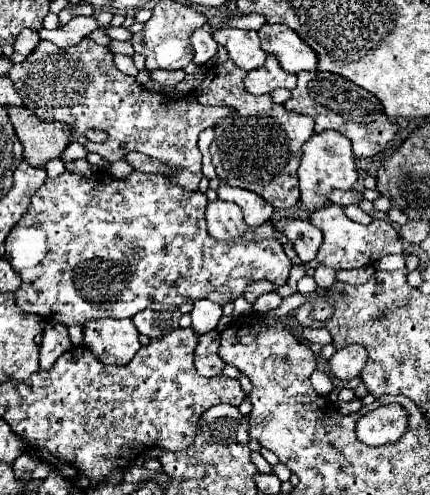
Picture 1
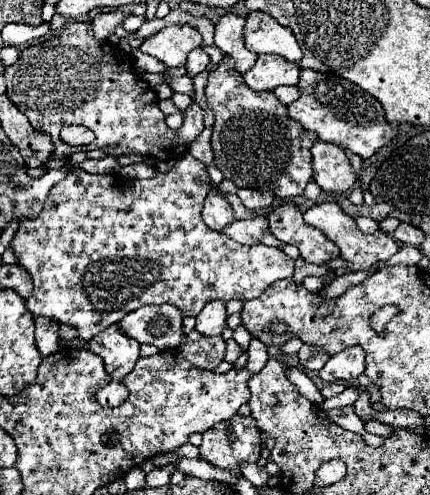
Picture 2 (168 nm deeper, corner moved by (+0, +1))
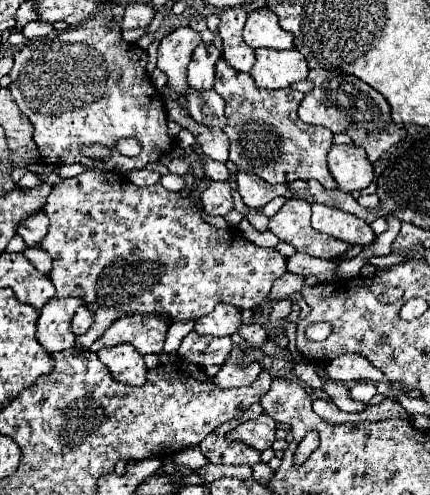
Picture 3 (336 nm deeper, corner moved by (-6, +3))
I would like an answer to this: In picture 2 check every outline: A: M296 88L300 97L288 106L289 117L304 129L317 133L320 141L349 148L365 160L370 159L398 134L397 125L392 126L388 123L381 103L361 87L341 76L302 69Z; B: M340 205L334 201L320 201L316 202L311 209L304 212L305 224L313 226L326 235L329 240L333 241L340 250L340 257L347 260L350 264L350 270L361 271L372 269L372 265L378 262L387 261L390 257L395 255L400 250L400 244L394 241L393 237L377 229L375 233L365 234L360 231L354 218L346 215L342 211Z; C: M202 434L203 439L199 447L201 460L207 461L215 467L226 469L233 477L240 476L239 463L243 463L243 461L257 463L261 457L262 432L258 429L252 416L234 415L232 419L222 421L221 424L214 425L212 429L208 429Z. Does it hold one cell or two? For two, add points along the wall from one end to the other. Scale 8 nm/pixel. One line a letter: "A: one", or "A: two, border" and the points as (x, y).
A: one
B: one
C: one

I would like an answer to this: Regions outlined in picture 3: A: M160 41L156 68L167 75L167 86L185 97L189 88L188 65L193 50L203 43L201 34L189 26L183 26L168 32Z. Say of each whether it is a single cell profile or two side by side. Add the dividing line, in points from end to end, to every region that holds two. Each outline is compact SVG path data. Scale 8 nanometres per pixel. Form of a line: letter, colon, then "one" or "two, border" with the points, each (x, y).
A: one

